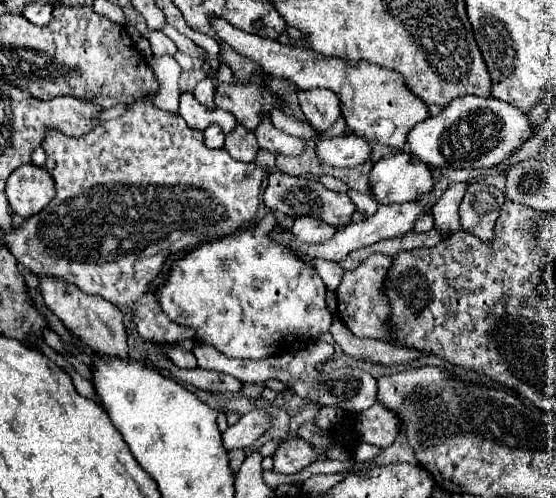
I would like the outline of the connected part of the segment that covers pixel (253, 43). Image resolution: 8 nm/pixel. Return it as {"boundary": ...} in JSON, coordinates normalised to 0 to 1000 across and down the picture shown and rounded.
{"boundary":[[[376,32],[376,48],[397,84],[415,92],[433,112],[466,129],[477,149],[498,157],[520,157],[541,181],[559,181],[559,177],[599,181],[613,205],[613,225],[621,233],[624,253],[660,285],[682,285],[689,293],[725,301],[732,289],[732,265],[750,245],[772,237],[768,209],[728,177],[728,165],[714,145],[692,141],[664,124],[628,124],[613,116],[592,116],[556,96],[538,96],[509,88],[502,80],[473,76],[466,68],[448,68],[415,52],[405,36],[394,32]]]}

